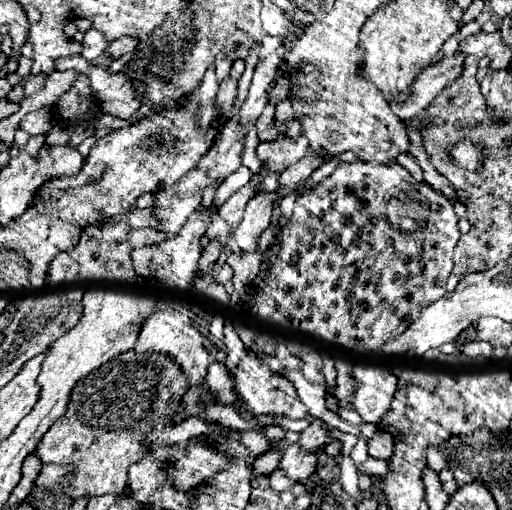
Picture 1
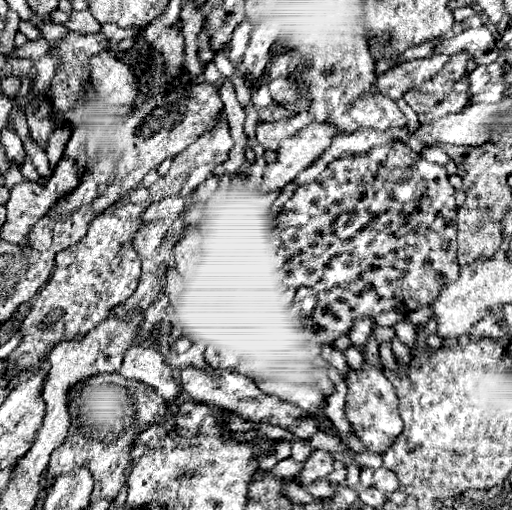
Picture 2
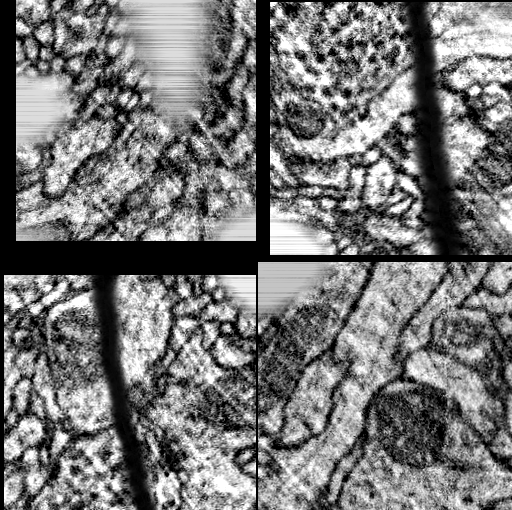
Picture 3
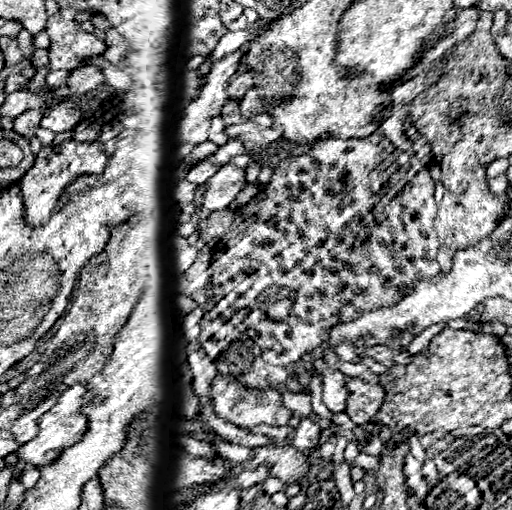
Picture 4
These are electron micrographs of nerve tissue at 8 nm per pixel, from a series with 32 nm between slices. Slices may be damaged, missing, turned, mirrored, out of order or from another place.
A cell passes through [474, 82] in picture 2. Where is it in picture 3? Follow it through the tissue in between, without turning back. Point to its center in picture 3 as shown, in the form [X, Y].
[226, 354]

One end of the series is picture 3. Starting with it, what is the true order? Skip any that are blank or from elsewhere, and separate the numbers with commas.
3, 4, 1, 2

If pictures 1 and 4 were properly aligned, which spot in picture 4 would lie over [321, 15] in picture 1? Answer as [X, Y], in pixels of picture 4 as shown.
[293, 7]

